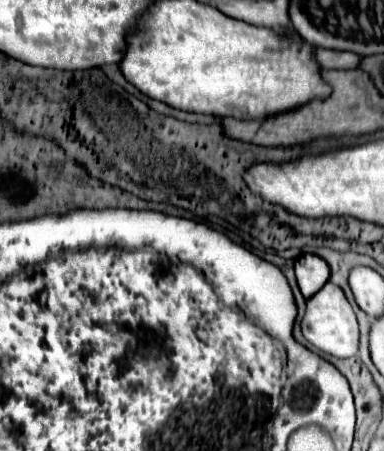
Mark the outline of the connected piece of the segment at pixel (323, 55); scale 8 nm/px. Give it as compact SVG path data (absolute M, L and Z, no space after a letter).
M313 49L313 59L323 67L323 69L355 69L359 65L359 55L349 53L349 51L331 51L331 49Z

